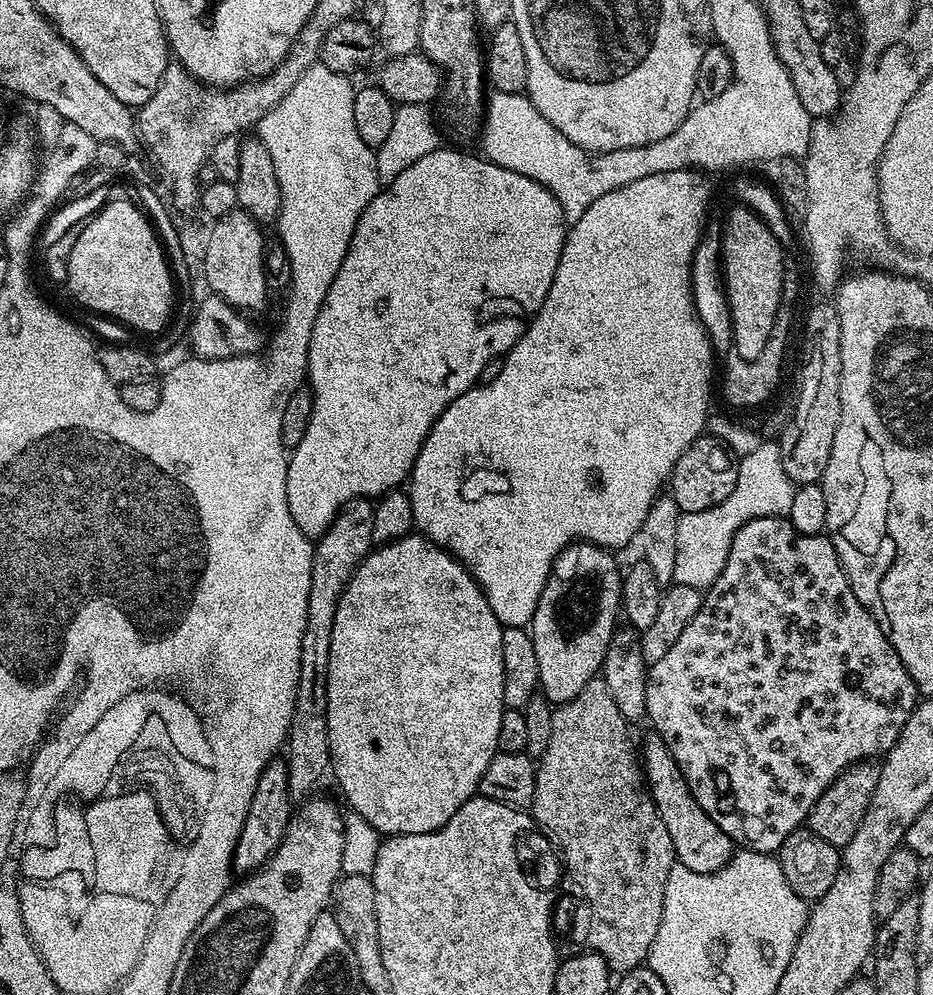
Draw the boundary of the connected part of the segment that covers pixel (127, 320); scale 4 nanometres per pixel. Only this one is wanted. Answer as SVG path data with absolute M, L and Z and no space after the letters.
M109 199L103 208L80 228L78 242L74 242L74 250L70 250L70 262L68 263L68 278L66 289L84 308L89 308L89 313L99 314L105 317L111 317L120 324L127 326L129 329L137 328L140 332L156 332L160 334L168 328L173 318L174 299L172 300L172 288L174 289L174 275L170 267L169 257L166 255L165 247L157 235L157 230L152 221L135 203L131 204L128 200Z

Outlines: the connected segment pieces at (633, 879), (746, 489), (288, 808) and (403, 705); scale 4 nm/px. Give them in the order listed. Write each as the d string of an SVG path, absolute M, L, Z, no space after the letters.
M594 678L582 686L582 691L570 702L559 705L553 711L551 723L550 742L544 753L538 757L536 764L536 785L534 786L534 798L530 805L532 817L541 829L550 837L553 845L558 849L562 857L563 867L566 869L567 879L576 883L580 896L584 901L576 908L576 917L572 920L572 932L576 940L589 952L597 952L606 961L613 973L623 974L641 967L647 961L648 951L654 942L654 934L658 934L658 926L662 922L662 906L666 894L666 882L670 878L670 870L677 864L674 842L670 842L670 834L662 818L654 806L652 796L648 793L648 785L644 779L641 765L638 763L638 756L632 753L632 740L628 737L629 721L618 710L614 698L606 686L603 678Z
M774 440L761 441L756 450L739 459L734 490L730 492L729 498L710 510L681 513L676 536L673 581L701 590L711 588L726 566L734 534L754 518L787 517L795 489L796 485L782 466L779 443Z
M274 758L262 770L262 778L258 778L242 834L232 856L232 868L240 874L250 874L260 868L278 850L293 815L294 799L288 789L288 765L283 759Z
M409 534L400 540L392 541L390 544L373 547L364 557L364 561L356 567L350 582L344 587L344 593L338 602L338 610L334 610L334 630L330 634L330 666L328 667L328 681L326 682L326 726L328 727L328 741L330 742L330 772L331 775L336 775L336 780L340 783L340 788L344 791L349 806L352 807L349 809L355 815L366 818L366 822L370 822L370 826L374 826L376 831L385 837L426 834L438 830L443 824L450 822L450 818L454 818L456 811L467 800L471 800L473 796L477 795L482 774L486 774L486 766L490 766L490 762L497 754L498 726L502 726L502 714L506 711L504 707L504 667L502 666L502 634L504 629L504 625L500 623L500 619L494 614L494 610L490 610L490 602L484 597L484 591L468 573L467 568L455 556L450 555L446 549L438 547L434 541L419 534Z

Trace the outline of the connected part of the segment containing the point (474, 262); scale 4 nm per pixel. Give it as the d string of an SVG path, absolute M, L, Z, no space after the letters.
M441 146L434 149L433 152L428 152L426 158L418 158L418 162L414 162L414 166L406 166L406 170L402 170L402 174L398 174L398 178L394 178L386 186L381 187L380 193L372 199L370 206L366 206L366 210L358 218L358 226L352 235L346 258L342 262L342 266L338 266L338 274L334 274L334 282L330 282L330 290L326 294L326 302L322 302L322 310L318 310L318 318L314 321L314 330L310 334L310 354L308 355L306 384L307 387L312 389L312 413L310 414L310 422L306 426L306 434L302 437L302 442L298 442L298 446L291 449L288 458L286 502L290 506L290 514L294 518L298 530L302 530L305 536L309 538L320 537L334 522L334 518L343 510L346 504L361 498L379 498L385 492L399 489L411 477L414 462L418 458L418 454L424 445L424 440L430 434L434 422L443 414L446 406L450 406L450 402L454 402L454 398L458 398L463 392L473 388L482 374L482 366L486 366L486 362L490 362L490 358L503 358L508 355L509 350L522 338L526 322L536 315L536 311L542 306L542 302L554 282L554 270L558 270L558 262L560 261L566 235L564 211L562 206L558 206L558 198L554 198L554 194L550 194L550 190L546 190L546 186L534 182L534 178L526 178L522 174L514 174L514 170L506 170L487 158L477 156L471 156L468 152L459 152L458 149L447 148L447 146Z

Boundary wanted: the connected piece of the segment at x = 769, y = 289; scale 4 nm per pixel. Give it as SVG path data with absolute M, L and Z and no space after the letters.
M733 206L728 217L723 217L722 257L724 290L728 295L729 312L732 315L732 342L735 355L743 360L753 360L762 354L770 330L774 330L774 318L778 314L778 302L782 298L785 250L782 243L767 228L758 214L743 206Z

